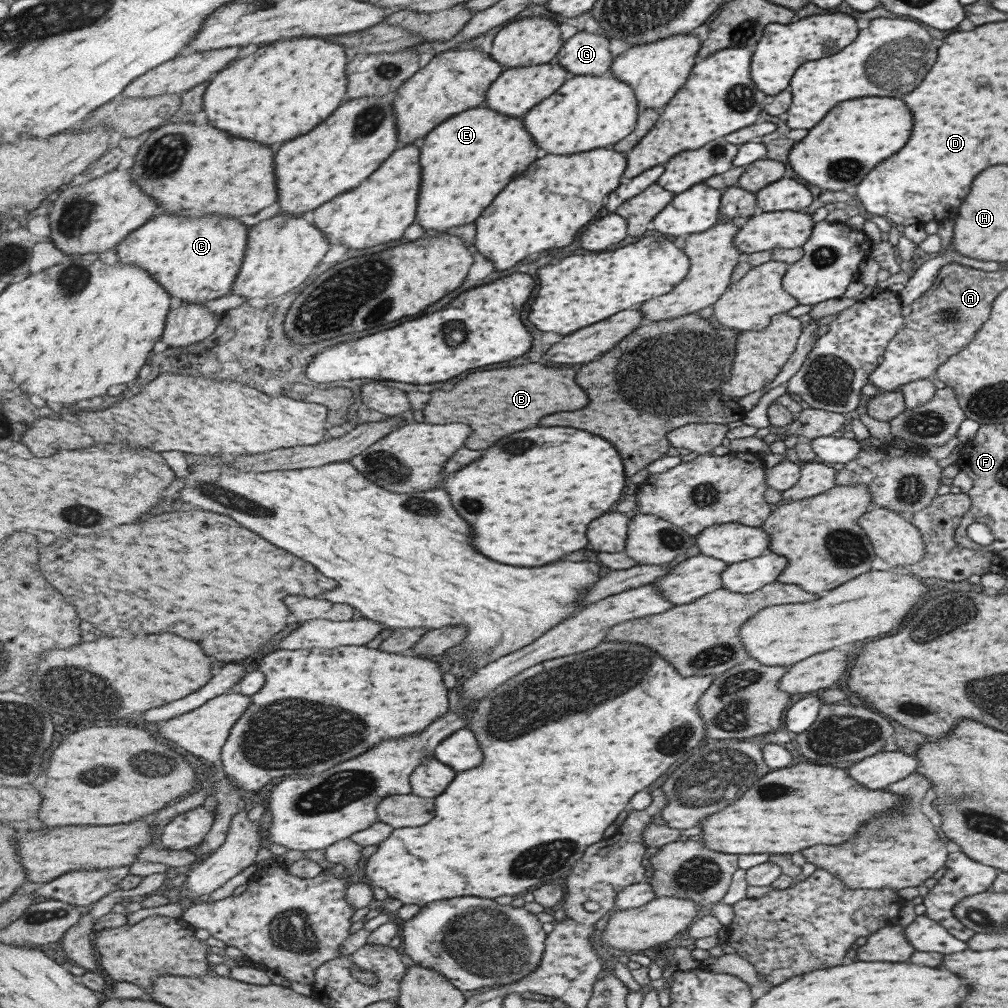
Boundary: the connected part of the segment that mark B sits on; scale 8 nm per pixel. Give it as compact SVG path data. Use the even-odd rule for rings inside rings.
M543 364L477 372L461 380L455 388L449 388L449 392L437 392L437 400L429 404L429 420L433 420L433 424L445 424L445 420L469 420L477 430L469 438L467 448L489 448L513 432L535 428L547 414L585 408L589 396L575 382L577 372L579 368L553 368Z

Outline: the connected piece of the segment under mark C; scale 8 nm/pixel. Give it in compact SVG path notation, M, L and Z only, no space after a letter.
M162 213L120 242L116 247L116 254L118 261L124 264L137 264L145 271L151 272L152 276L168 289L171 296L180 298L182 302L204 305L232 292L247 255L249 230L250 228L239 222L237 218L227 218L221 214L183 218L183 216Z

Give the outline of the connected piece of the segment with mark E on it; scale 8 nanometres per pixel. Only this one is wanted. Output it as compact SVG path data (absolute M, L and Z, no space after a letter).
M488 105L470 108L448 118L444 124L433 129L421 141L421 164L425 164L423 186L420 188L419 208L417 211L418 224L425 233L445 233L455 226L475 223L491 206L495 196L503 192L509 180L515 180L521 172L525 172L539 158L540 144L533 140L522 117L515 118L509 114L501 114Z

